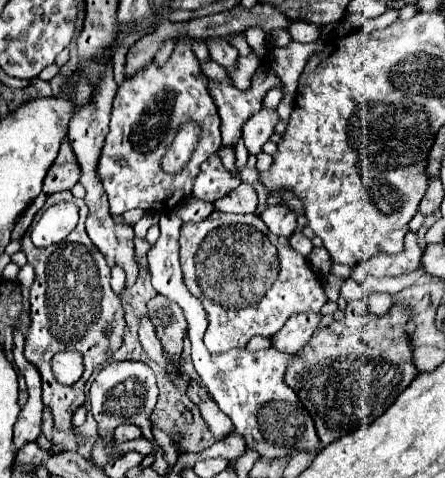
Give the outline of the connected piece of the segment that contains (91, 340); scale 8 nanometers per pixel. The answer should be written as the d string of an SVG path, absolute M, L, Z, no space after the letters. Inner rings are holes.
M80 210L80 220L78 226L74 228L74 232L60 244L52 246L52 248L36 248L34 244L26 244L22 246L22 252L28 258L28 264L34 266L34 284L30 288L30 326L28 326L28 336L26 336L26 344L24 344L24 356L30 364L34 364L42 376L42 402L44 406L48 406L52 410L52 418L54 418L54 428L58 430L66 430L76 435L78 440L82 440L81 436L76 434L76 427L72 426L70 418L76 412L76 408L80 408L86 400L86 382L90 378L90 374L94 372L94 368L98 368L100 364L104 364L120 346L122 346L122 336L124 336L124 308L120 298L110 290L110 266L106 264L106 258L102 256L102 252L96 250L96 246L88 240L88 234L84 230L84 220L86 220L86 210ZM110 326L112 332L104 334L102 328ZM68 348L76 348L84 354L84 376L70 388L66 386L58 386L58 382L54 382L54 376L50 372L50 358L54 352L58 350L68 350Z

